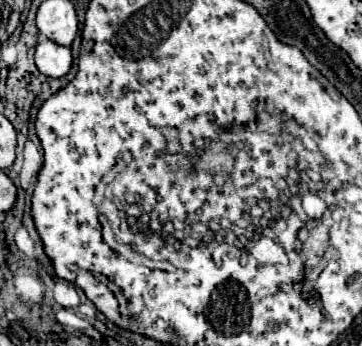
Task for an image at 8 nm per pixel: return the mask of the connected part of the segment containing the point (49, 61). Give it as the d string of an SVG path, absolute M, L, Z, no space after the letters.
M49 39L39 41L35 51L35 65L45 77L51 77L51 79L65 77L73 65L71 51L67 47L55 45Z

